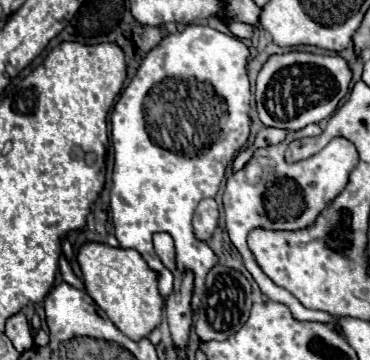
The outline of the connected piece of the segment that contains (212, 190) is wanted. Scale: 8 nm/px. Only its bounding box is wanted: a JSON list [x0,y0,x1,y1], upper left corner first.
[110,24,250,310]

